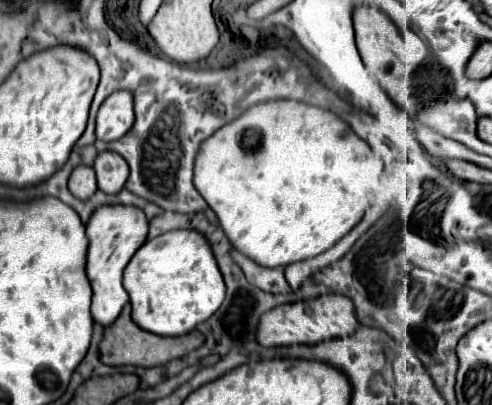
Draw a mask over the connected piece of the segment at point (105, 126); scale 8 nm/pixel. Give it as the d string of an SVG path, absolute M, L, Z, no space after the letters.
M130 91L112 93L100 107L96 119L96 139L110 143L120 139L134 125L134 107Z

